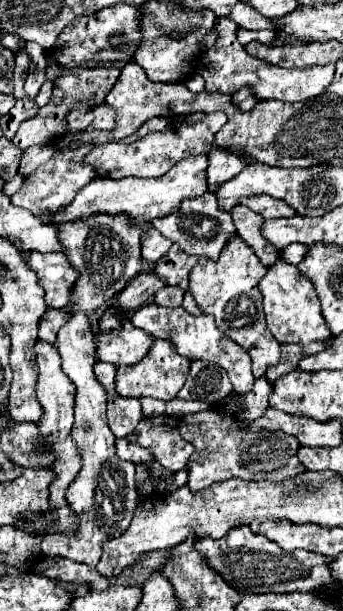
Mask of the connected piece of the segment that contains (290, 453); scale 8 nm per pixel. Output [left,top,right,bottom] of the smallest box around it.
[180,410,306,492]

